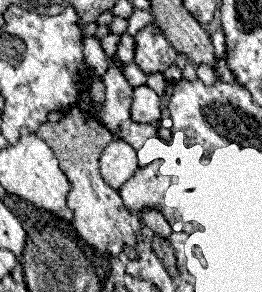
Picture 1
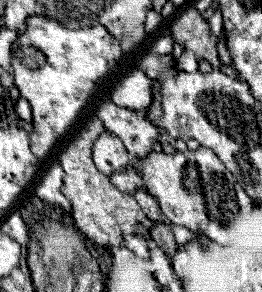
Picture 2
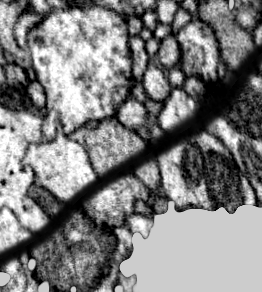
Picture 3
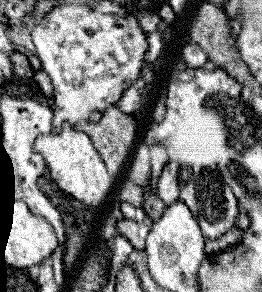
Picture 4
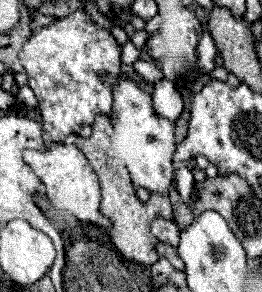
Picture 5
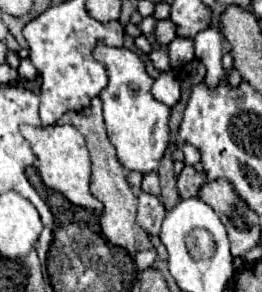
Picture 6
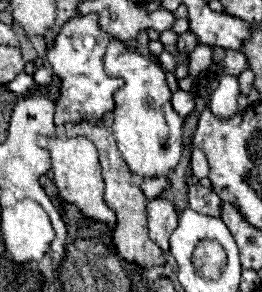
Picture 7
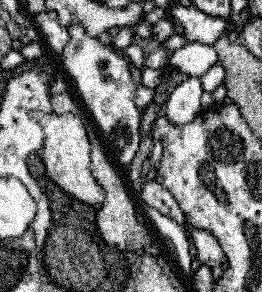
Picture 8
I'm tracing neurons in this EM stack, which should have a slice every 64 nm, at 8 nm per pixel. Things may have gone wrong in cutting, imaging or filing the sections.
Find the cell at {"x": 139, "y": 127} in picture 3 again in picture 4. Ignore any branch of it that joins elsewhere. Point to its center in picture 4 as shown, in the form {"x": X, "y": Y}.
{"x": 129, "y": 103}

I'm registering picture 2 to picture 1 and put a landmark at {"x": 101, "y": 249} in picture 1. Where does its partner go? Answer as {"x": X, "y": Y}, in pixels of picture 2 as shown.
{"x": 100, "y": 241}

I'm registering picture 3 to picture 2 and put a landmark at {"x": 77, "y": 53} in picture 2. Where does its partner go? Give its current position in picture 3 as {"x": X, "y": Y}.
{"x": 84, "y": 35}

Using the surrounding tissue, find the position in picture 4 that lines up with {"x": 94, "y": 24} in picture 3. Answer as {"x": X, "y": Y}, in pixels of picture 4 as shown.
{"x": 100, "y": 17}

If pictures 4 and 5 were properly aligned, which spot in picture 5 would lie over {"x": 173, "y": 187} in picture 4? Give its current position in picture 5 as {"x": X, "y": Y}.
{"x": 204, "y": 203}

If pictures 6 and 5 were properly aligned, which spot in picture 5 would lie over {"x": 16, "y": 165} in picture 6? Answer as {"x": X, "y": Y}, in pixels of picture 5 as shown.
{"x": 25, "y": 190}

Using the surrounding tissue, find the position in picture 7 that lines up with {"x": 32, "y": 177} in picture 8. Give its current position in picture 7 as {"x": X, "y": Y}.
{"x": 51, "y": 197}

